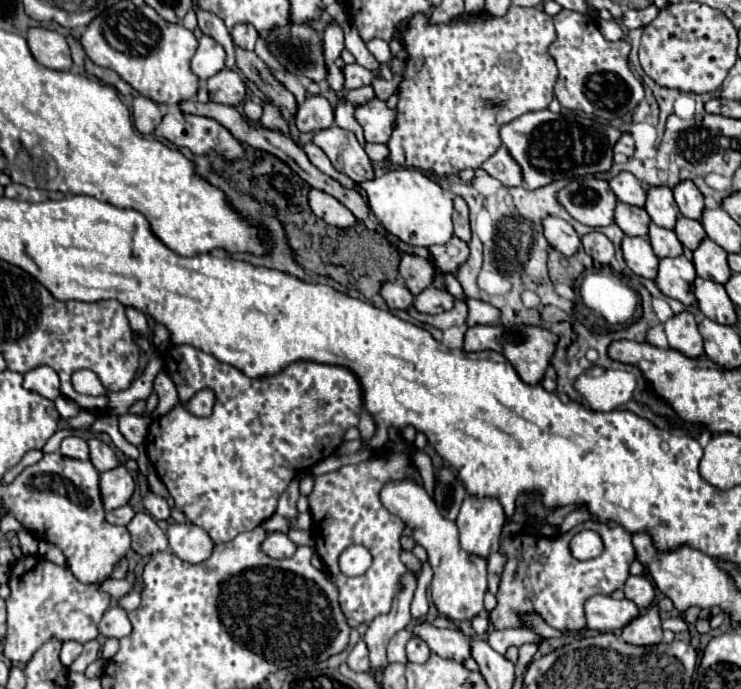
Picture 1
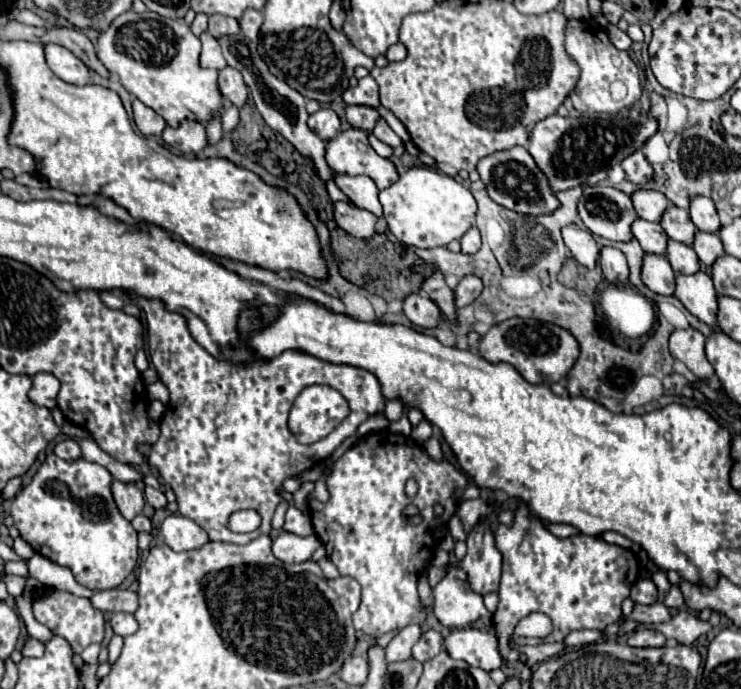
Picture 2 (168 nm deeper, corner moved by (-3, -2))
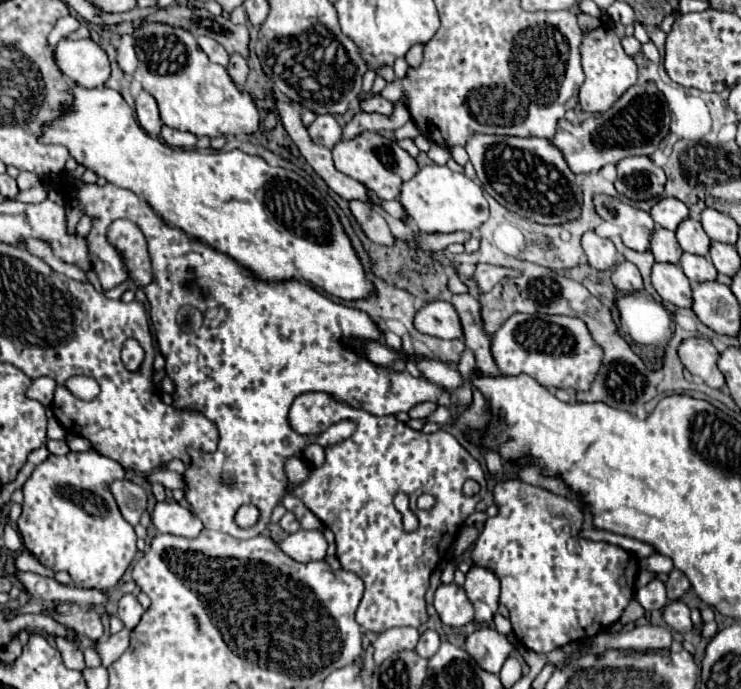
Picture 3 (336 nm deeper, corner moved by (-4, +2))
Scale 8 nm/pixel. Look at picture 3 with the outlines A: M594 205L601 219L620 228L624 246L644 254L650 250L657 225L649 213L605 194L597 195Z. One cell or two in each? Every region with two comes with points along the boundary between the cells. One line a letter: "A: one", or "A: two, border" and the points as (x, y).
A: one

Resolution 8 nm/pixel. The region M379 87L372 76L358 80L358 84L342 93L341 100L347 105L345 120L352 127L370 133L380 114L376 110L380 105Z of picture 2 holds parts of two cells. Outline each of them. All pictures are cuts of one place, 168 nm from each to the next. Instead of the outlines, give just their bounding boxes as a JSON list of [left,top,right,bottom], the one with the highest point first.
[[341,76,380,108],[345,105,381,133]]

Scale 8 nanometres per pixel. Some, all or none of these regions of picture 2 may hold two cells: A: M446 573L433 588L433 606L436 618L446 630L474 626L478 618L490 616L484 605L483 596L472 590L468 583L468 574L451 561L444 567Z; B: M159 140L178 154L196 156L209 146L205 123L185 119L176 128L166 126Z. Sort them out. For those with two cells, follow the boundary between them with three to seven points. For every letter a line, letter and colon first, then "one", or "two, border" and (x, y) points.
A: one
B: one

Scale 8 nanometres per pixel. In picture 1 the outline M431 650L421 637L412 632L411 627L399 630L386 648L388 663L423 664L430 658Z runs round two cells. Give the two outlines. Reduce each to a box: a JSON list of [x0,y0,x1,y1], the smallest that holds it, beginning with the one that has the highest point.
[[386,627,414,663],[406,635,431,664]]

